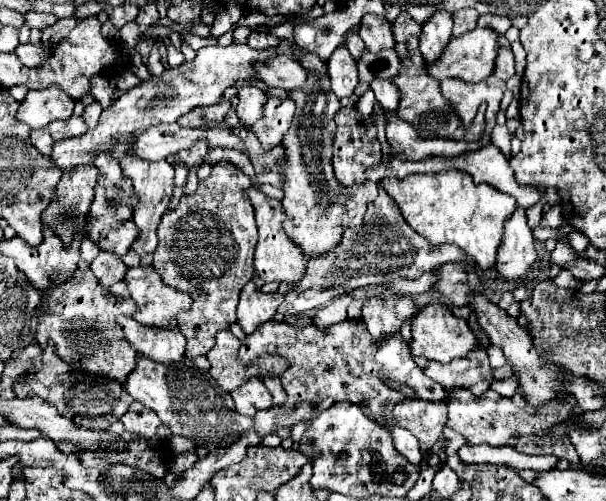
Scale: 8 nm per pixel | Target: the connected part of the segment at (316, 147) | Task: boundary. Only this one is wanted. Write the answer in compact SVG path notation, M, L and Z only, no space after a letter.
M309 70L303 90L293 90L289 96L295 100L297 110L293 124L281 142L287 150L287 186L283 186L285 198L281 200L283 210L287 212L283 230L309 260L335 250L347 228L363 224L367 204L377 198L377 182L367 180L359 186L345 188L335 178L331 150L335 134L333 118L339 110L339 98L333 94L327 76L317 76L313 70Z

